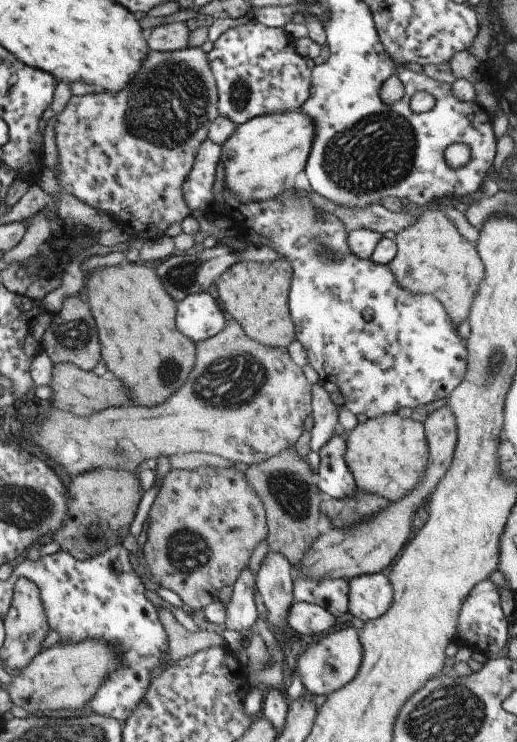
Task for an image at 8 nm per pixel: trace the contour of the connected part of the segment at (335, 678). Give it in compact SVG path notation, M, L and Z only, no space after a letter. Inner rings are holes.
M348 627L333 634L327 634L324 639L310 646L304 654L299 656L296 672L300 674L305 690L322 700L331 692L346 686L358 674L362 655L363 648L358 630Z

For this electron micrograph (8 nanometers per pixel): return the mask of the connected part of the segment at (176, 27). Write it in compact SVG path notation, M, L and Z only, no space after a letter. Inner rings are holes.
M179 21L159 25L147 32L147 46L150 51L174 52L188 47L190 33L189 22Z

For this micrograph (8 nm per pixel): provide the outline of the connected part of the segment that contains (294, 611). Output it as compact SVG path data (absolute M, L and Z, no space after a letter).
M298 601L288 609L286 620L288 630L302 636L324 634L339 621L321 606Z

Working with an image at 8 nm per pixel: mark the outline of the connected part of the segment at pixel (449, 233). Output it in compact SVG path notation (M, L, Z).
M442 207L424 211L405 229L396 233L397 253L389 262L398 284L413 293L431 294L446 309L457 326L469 316L472 301L485 277L485 268L477 247L467 240Z

